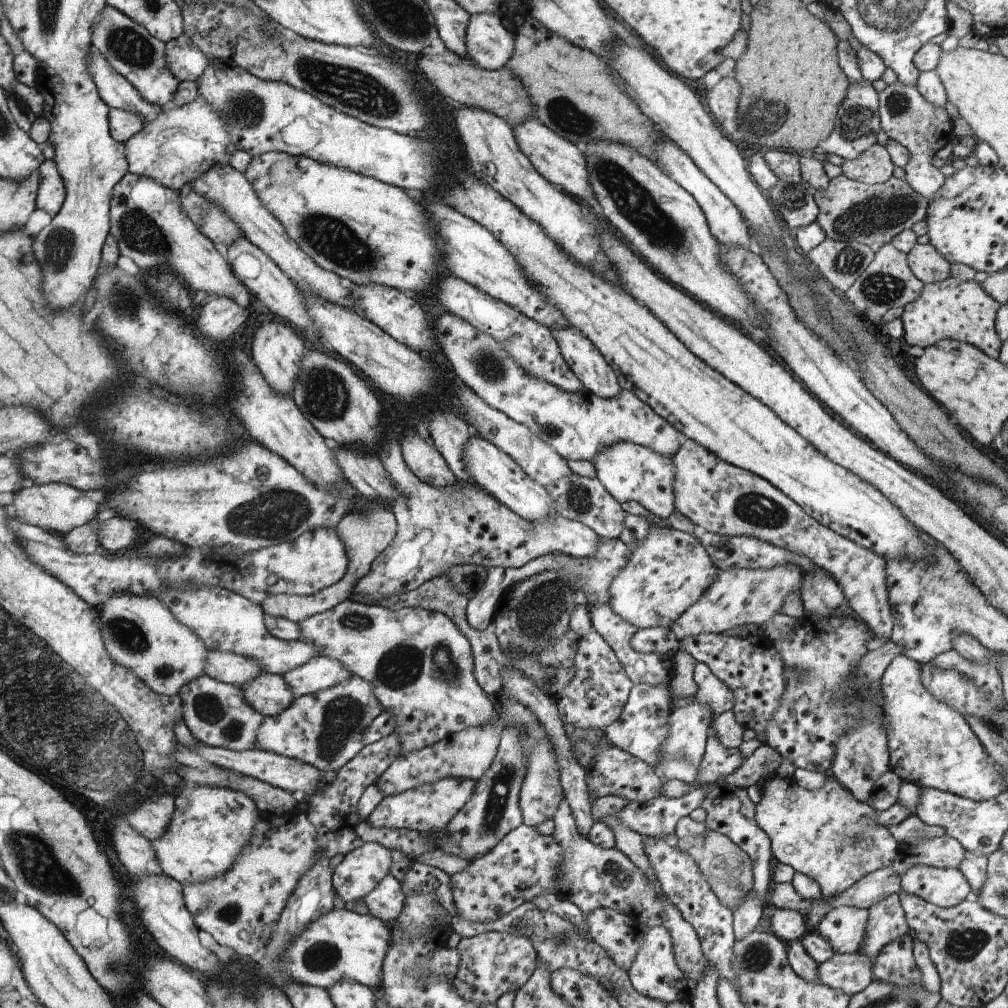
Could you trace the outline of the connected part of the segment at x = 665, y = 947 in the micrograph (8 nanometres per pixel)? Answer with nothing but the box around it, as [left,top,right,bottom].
[627,925,696,1003]

